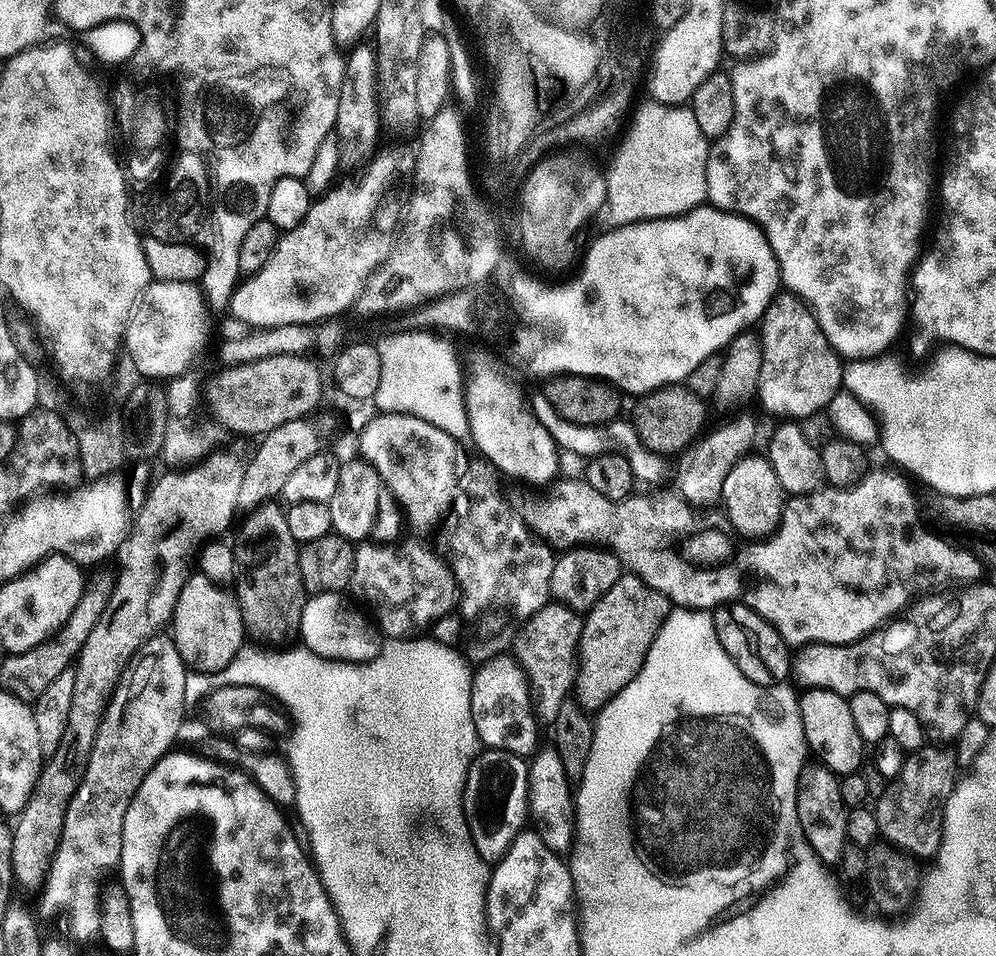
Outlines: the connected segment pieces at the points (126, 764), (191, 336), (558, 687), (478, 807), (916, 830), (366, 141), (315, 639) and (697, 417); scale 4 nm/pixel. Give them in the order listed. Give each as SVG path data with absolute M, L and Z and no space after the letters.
M163 635L160 642L168 648L154 648L155 641L148 640L136 651L135 658L128 663L120 676L112 701L104 712L102 726L98 726L98 738L94 738L94 750L90 750L86 774L74 798L70 798L66 822L62 826L62 838L58 842L54 858L49 863L48 876L38 892L41 910L48 916L54 915L55 912L65 912L73 934L80 940L88 940L91 936L99 937L102 905L100 883L111 872L113 875L119 869L126 810L150 770L154 770L156 763L173 751L175 744L172 743L179 738L180 727L184 724L184 704L189 703L186 682L190 672L180 657L180 651L172 646L174 641L171 635Z
M153 279L140 293L140 299L137 300L135 308L132 309L132 316L128 319L123 343L126 356L134 360L134 366L144 378L151 378L156 382L168 382L175 376L181 376L184 371L192 367L196 360L195 356L204 348L209 312L203 293L195 283Z
M550 602L534 613L516 634L514 655L528 675L534 693L534 707L541 721L553 722L564 700L569 699L576 683L580 635L584 616L566 604Z
M497 748L481 751L470 766L464 787L464 813L474 846L484 860L501 860L516 835L525 831L529 823L528 766L529 761L525 757Z
M925 746L911 753L898 777L900 793L896 796L896 824L883 825L883 839L901 853L935 857L944 833L944 803L955 790L957 779L956 760L945 747Z
M357 43L347 53L344 62L344 81L338 100L338 118L334 132L337 137L340 135L339 150L345 165L359 165L373 155L378 144L376 139L380 136L380 124L382 125L382 96L378 91L376 50L371 43L364 43Z
M339 592L318 593L309 595L304 602L302 610L302 622L298 629L303 647L308 648L314 654L318 654L327 660L337 660L343 664L367 664L379 654L382 647L382 633L375 623L367 615L363 616L358 609L352 608L352 604L346 598L347 595Z
M683 383L670 384L639 397L634 425L645 446L669 458L691 449L705 431L704 419L708 416L705 397L694 394Z

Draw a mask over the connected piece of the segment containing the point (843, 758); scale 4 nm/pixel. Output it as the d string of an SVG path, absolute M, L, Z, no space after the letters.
M809 688L799 693L802 730L808 743L809 753L835 776L851 776L861 771L865 763L866 745L862 734L854 727L854 717L850 715L848 697L834 694L834 690Z

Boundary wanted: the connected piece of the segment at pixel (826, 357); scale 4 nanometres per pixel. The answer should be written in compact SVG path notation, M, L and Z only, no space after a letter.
M781 290L777 292L776 297L772 299L768 309L764 311L762 317L762 325L763 324L764 330L761 329L759 331L762 344L762 370L758 387L758 397L760 396L760 400L764 403L765 408L770 412L773 412L774 415L780 416L776 418L800 418L796 416L812 416L815 412L823 413L825 409L827 409L830 398L834 398L834 394L838 394L842 391L844 382L844 364L842 363L842 357L830 346L826 334L822 334L822 326L818 326L818 318L814 318L814 314L808 309L808 305L805 304L795 292Z

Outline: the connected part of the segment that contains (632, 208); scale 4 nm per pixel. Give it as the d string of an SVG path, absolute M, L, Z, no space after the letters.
M651 98L645 100L645 104L635 105L630 116L632 125L606 167L603 188L608 195L607 223L614 228L622 227L622 186L624 221L628 224L682 216L708 200L706 168L710 141L702 134L698 118L694 118L691 107L670 107Z

